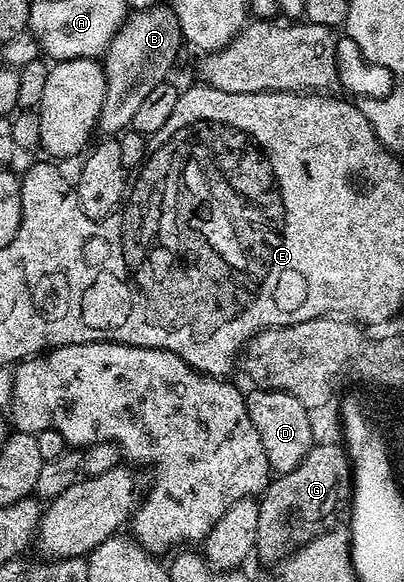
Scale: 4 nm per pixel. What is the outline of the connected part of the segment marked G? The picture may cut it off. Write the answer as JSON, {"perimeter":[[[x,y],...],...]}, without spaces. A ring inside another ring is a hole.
{"perimeter":[[[314,443],[313,448],[303,458],[303,462],[290,472],[280,473],[270,479],[269,487],[259,497],[259,530],[257,531],[256,555],[265,560],[281,562],[302,544],[311,542],[315,537],[322,536],[329,529],[338,527],[341,511],[351,504],[351,489],[353,487],[353,469],[349,453],[340,443]]]}

